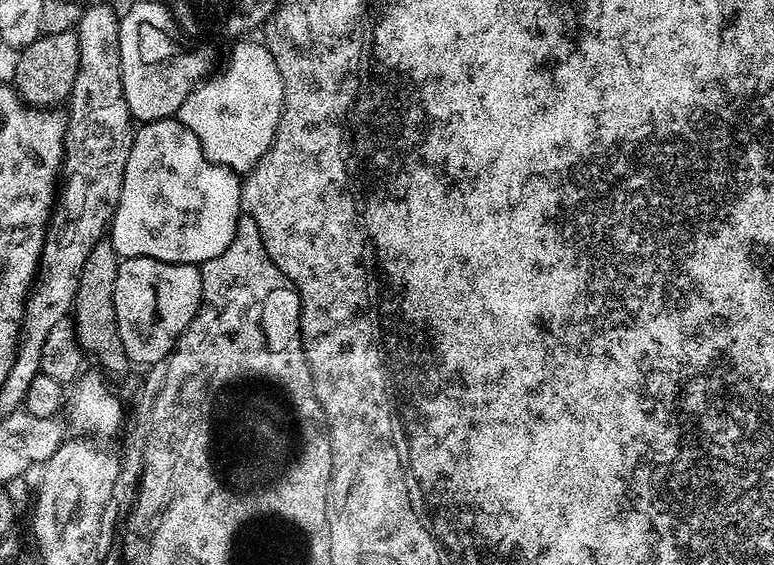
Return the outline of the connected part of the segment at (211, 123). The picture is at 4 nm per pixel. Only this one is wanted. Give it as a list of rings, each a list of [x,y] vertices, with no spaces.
[[[240,38],[232,48],[232,58],[220,73],[209,75],[193,88],[182,102],[178,119],[196,135],[209,160],[247,174],[270,150],[284,109],[282,74],[268,45],[259,39]]]

